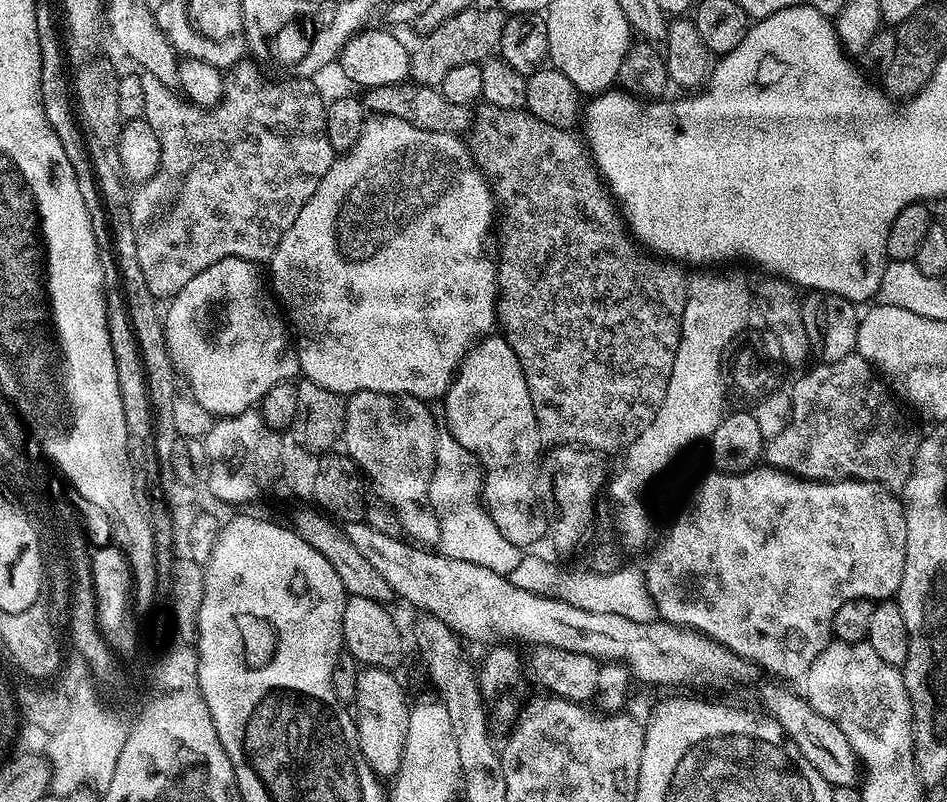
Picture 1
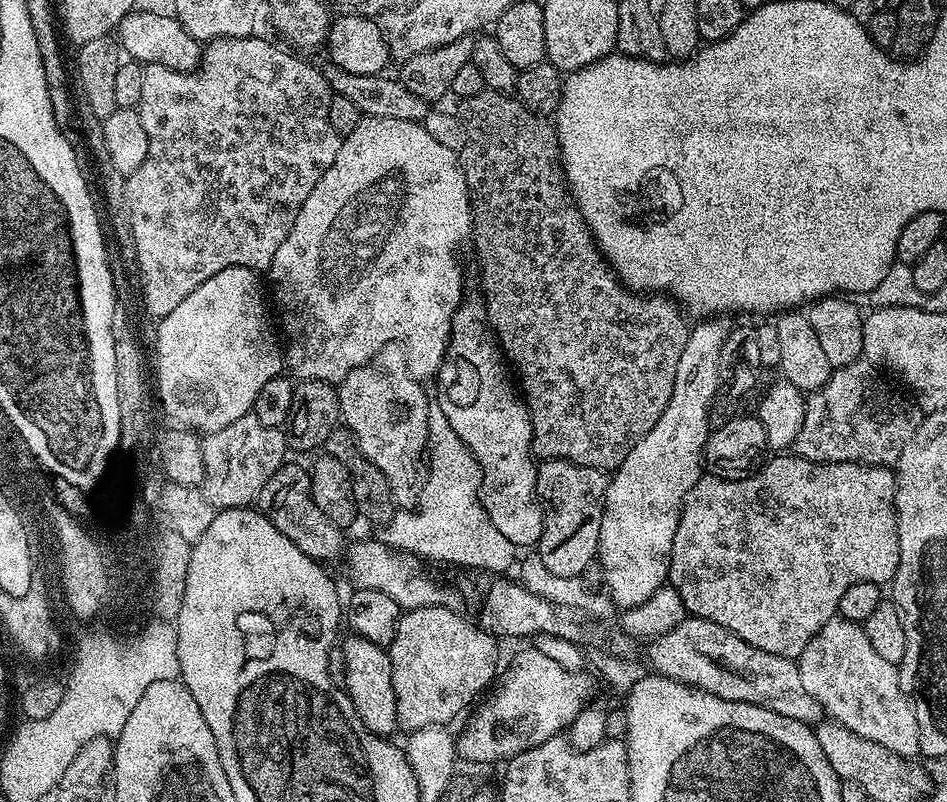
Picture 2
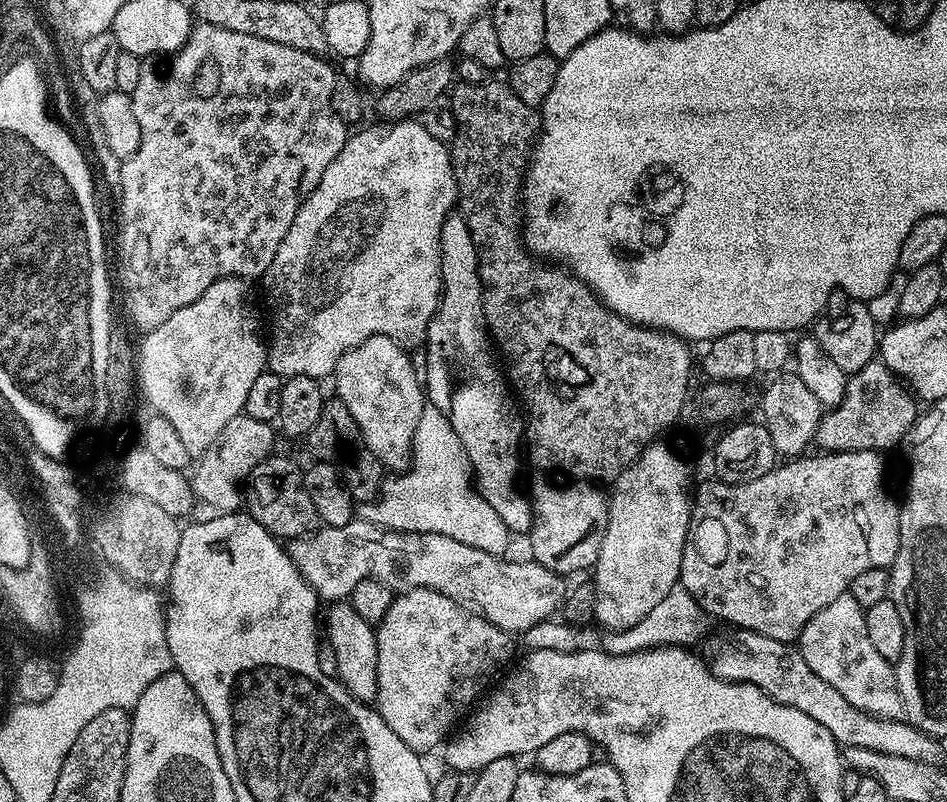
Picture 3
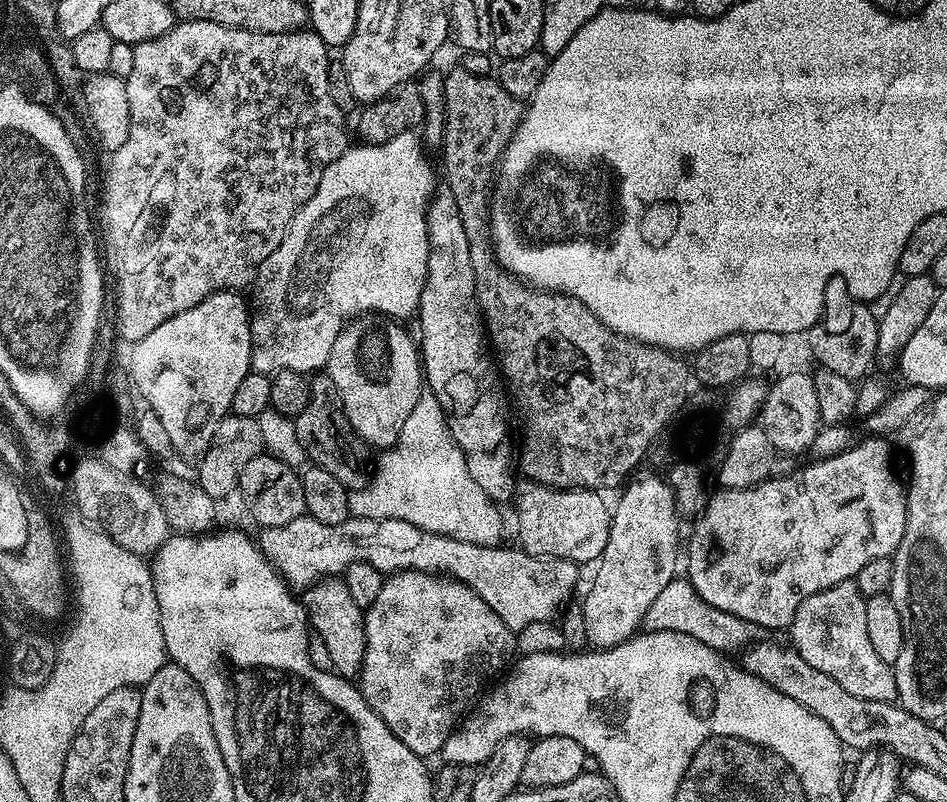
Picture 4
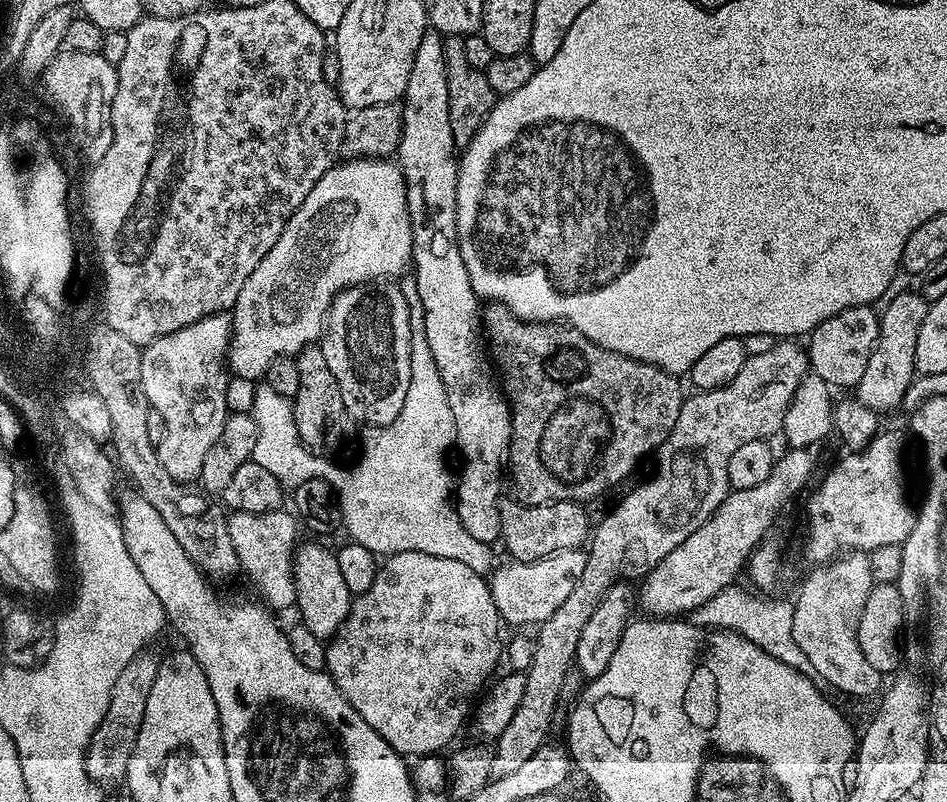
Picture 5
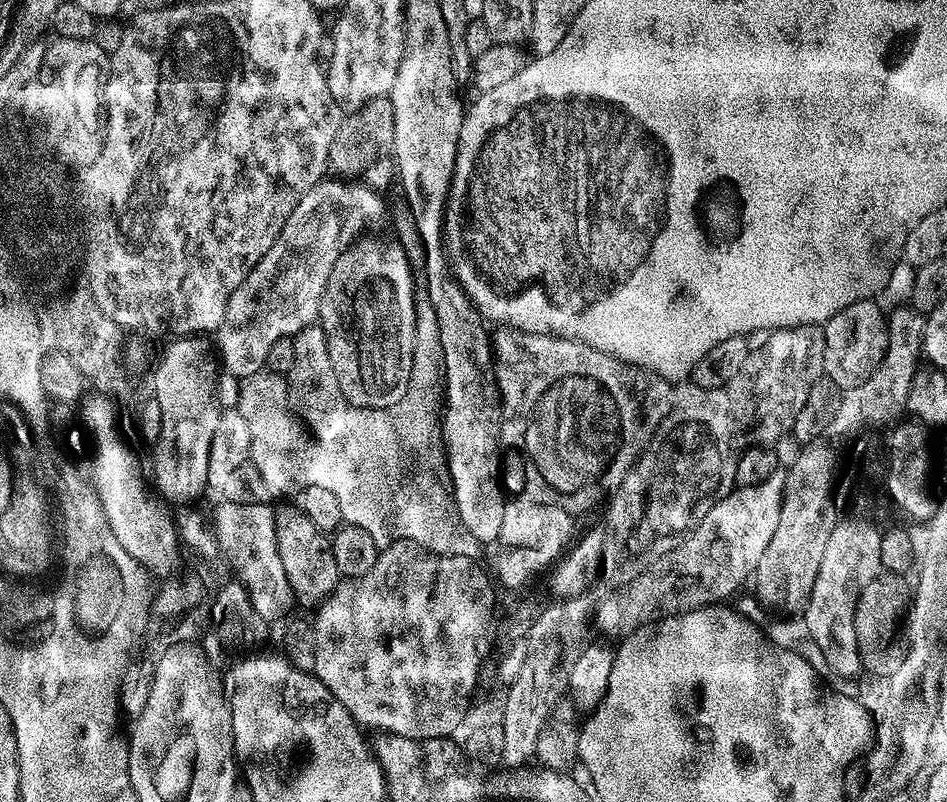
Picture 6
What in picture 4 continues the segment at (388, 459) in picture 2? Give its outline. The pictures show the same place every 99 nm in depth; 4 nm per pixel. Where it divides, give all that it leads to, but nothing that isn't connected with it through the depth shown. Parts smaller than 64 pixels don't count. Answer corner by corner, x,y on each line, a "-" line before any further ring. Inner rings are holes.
360,314
349,319
334,338
326,365
326,373
340,391
350,426
376,450
395,444
422,391
418,344
400,324
383,314

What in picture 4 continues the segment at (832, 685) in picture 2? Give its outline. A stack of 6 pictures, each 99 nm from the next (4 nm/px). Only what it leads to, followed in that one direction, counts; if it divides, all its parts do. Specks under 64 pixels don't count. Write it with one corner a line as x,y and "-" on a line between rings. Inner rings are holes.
855,579
842,582
838,586
830,586
818,594
810,594
810,598
806,598
802,606
798,606
790,625
791,632
790,644
796,649
796,653
806,658
806,662
810,662
814,670
822,670
822,674
830,674
830,678
834,678
834,682
841,684
849,694
854,694
854,698
889,702
896,700
896,673
893,665
882,662
882,658
878,658
878,653
866,634
866,597
860,592

